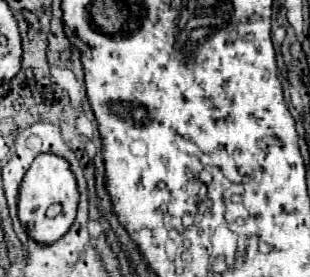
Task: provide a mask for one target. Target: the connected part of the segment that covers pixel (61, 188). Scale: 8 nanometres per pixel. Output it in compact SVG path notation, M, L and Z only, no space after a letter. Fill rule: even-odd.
M41 154L33 160L31 168L27 170L21 188L19 188L19 202L17 202L17 216L21 224L27 228L27 234L39 242L39 244L53 244L59 240L73 224L75 212L77 212L77 182L75 176L67 164L67 160L55 156L55 154ZM51 204L61 204L61 214L55 216L53 220L45 218L45 210Z

